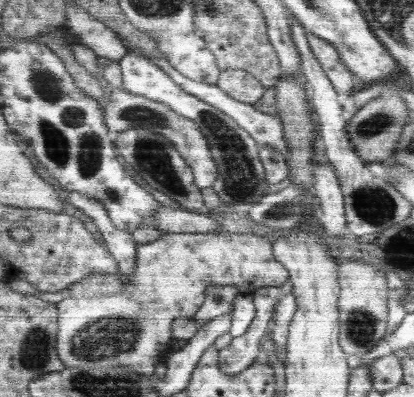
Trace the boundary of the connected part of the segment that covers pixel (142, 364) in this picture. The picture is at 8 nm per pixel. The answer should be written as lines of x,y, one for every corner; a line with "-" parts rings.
227,231
221,232
206,232
206,233
162,233
162,235
155,241
138,244
136,246
136,261
135,270
132,275
122,277
122,284
124,284
124,292
122,294
114,294
110,296
98,296
92,299
88,298
70,298
58,302
58,315
62,315
62,335
57,335
58,338
58,352
57,355
62,355
62,364
66,363
65,367
77,367
81,370
112,370
118,368
128,368
131,372
136,372
138,375
145,375
146,377
154,377
154,367
156,361
160,357
168,357
174,353
174,346
172,345
173,327
177,319
193,318
195,314
205,303
205,293
209,287
218,287
223,285
232,285
238,289
241,295
254,294
258,289
266,287
278,287
286,283
289,279
288,270
279,262
273,254
272,243
265,237
254,235
252,232
239,234

